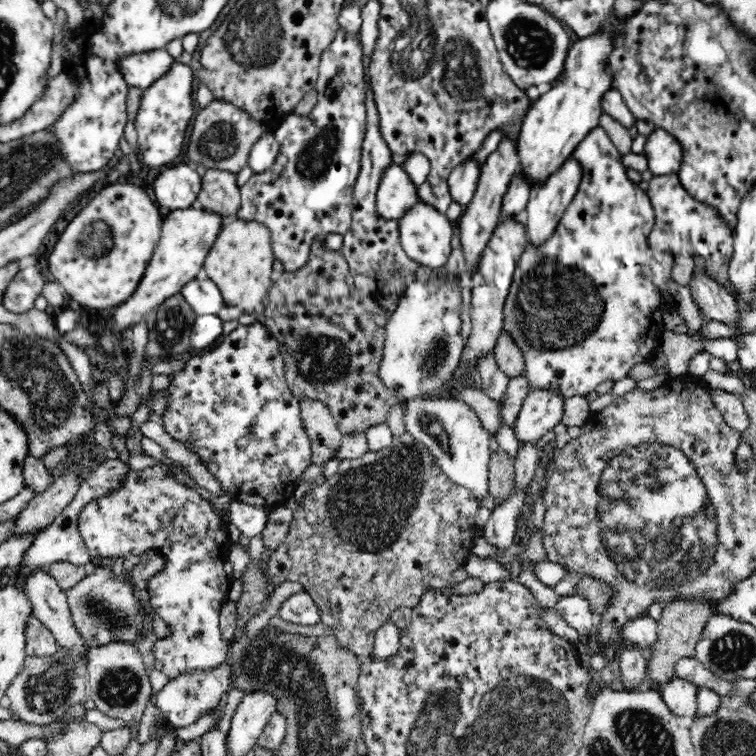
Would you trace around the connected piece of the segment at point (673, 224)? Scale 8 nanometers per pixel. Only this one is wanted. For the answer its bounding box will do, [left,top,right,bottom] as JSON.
[645,173,735,297]

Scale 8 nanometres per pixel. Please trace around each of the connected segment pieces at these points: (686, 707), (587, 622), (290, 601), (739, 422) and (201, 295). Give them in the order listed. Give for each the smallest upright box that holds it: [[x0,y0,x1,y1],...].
[[659,676,698,717],[555,595,597,635],[280,592,321,626],[708,388,751,433],[181,269,225,315]]

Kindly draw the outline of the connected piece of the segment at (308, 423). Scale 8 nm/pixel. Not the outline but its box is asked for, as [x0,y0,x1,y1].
[300,399,343,464]

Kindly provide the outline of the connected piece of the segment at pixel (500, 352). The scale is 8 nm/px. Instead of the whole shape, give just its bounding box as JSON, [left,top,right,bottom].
[493,330,525,379]

